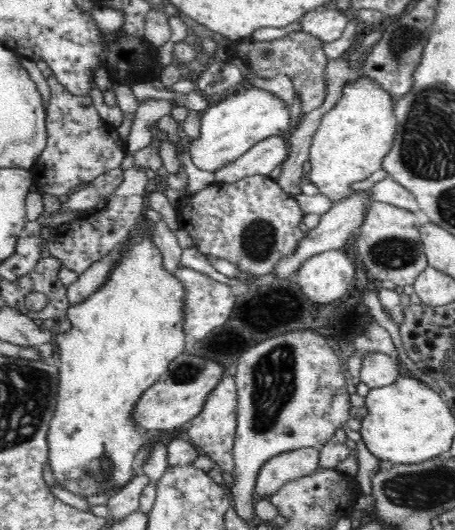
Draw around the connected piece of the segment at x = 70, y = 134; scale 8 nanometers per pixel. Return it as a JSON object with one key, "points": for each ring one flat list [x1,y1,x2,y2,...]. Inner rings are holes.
{"points":[[36,60,36,64,41,67,42,74,50,85,50,104,45,106,47,120,44,150,40,152,40,156,36,158,36,164,31,168,33,184,38,193,47,191,48,194,58,197,70,195,72,191,77,189,80,182,88,183,96,176,102,176,106,170,118,168,124,160,126,143,117,136,114,127,100,120,100,114,96,111,88,94,72,94,63,84,58,82,58,79,44,62]]}

